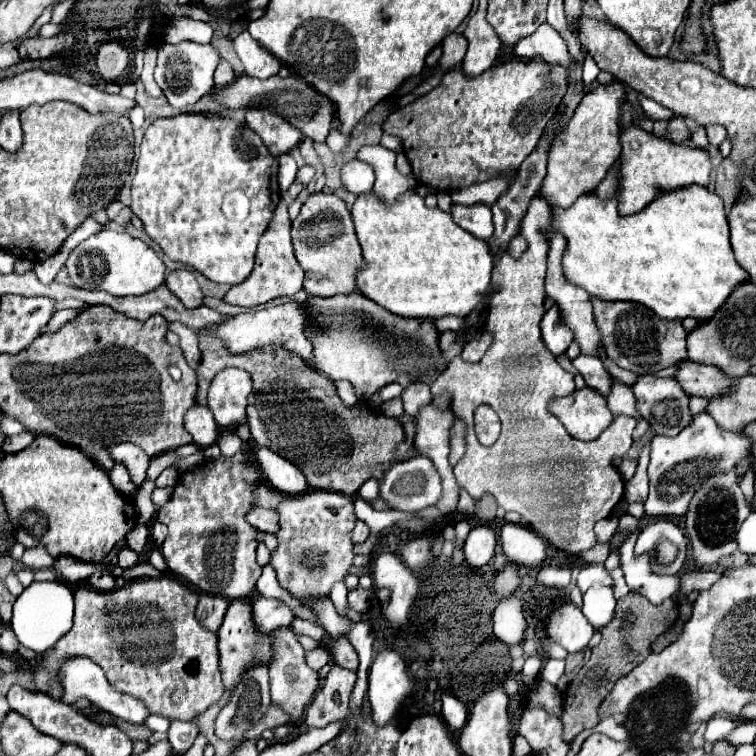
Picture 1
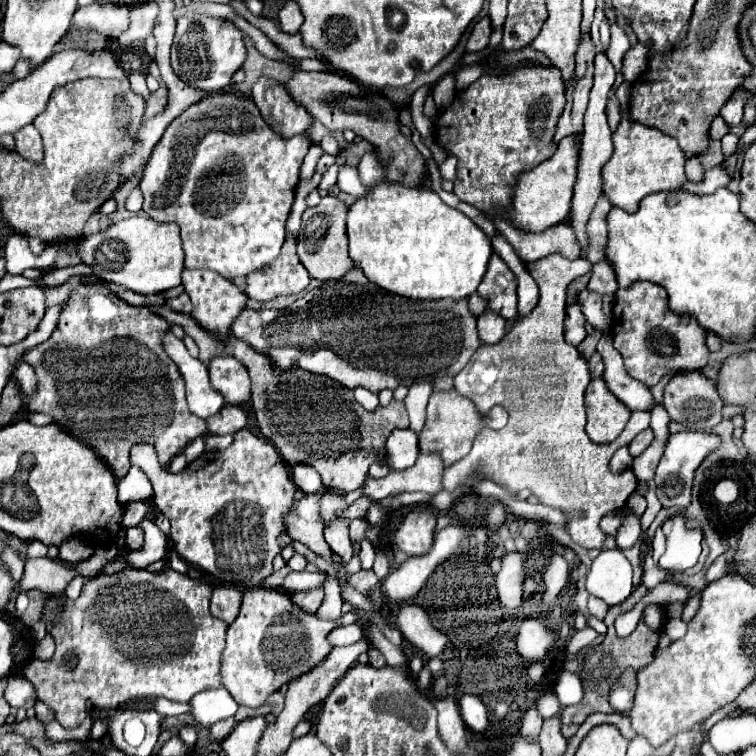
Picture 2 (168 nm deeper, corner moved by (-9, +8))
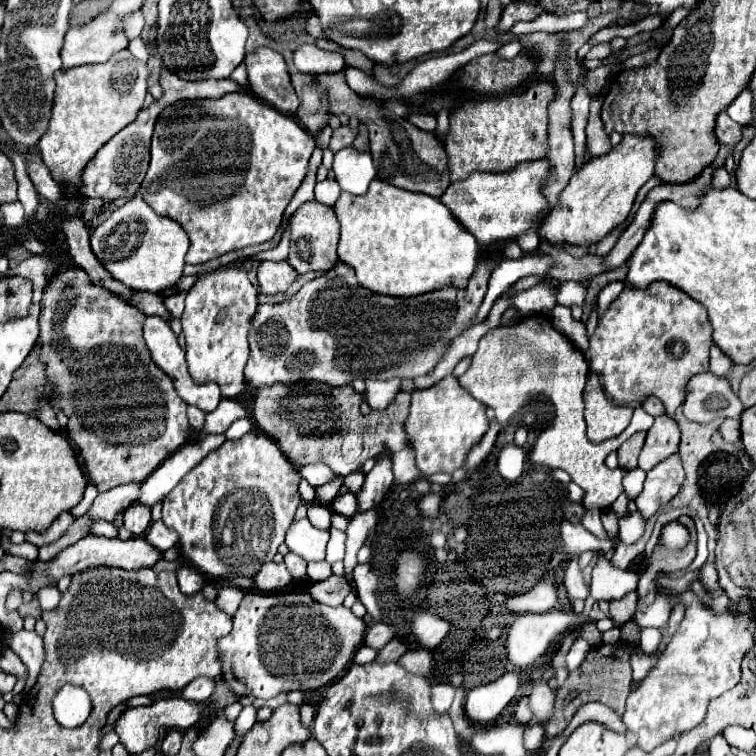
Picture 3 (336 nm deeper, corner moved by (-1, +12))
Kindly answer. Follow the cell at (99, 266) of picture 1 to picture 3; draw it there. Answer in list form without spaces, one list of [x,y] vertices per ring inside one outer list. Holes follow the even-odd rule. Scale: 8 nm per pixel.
[[[134,196],[120,208],[116,208],[90,236],[90,246],[100,264],[112,274],[114,280],[126,284],[132,290],[162,292],[176,284],[182,276],[184,254],[190,240],[172,218],[156,214],[144,200]]]

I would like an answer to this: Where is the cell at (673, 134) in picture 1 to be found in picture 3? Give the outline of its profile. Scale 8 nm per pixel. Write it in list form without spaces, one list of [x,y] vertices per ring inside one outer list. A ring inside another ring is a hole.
[[[720,112],[716,118],[716,138],[720,140],[720,144],[726,146],[736,146],[742,138],[742,126],[736,124],[726,112]]]

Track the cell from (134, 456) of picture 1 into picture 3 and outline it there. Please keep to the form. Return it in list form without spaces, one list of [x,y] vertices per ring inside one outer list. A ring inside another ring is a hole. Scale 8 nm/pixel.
[[[248,432],[240,440],[226,440],[182,478],[180,486],[162,502],[162,522],[178,534],[180,554],[202,572],[216,578],[256,576],[284,542],[286,528],[292,524],[300,502],[298,484],[298,470],[280,452],[274,440],[262,432]]]

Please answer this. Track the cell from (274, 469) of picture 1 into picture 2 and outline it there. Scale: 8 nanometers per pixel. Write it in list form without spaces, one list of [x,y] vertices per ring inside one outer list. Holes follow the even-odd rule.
[[[296,464],[290,468],[292,470],[292,478],[296,482],[296,486],[304,492],[304,494],[316,494],[320,492],[324,486],[322,486],[322,480],[320,480],[320,474],[312,468],[312,466],[306,466],[306,464]]]

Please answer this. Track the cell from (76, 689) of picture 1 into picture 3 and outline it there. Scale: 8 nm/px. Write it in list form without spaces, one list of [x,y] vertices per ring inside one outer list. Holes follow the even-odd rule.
[[[196,678],[196,680],[192,680],[182,692],[180,692],[180,698],[182,700],[194,700],[194,702],[204,702],[204,700],[208,700],[210,698],[210,694],[212,694],[212,690],[214,690],[214,680],[212,678]]]

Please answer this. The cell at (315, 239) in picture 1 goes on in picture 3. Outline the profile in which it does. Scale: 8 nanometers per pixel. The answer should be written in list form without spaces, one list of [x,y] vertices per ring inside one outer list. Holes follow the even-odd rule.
[[[316,200],[304,202],[294,214],[292,214],[292,236],[290,236],[290,256],[288,262],[294,266],[298,274],[306,274],[310,270],[314,272],[326,272],[338,262],[338,244],[340,236],[340,222],[334,214],[332,206],[320,204]]]

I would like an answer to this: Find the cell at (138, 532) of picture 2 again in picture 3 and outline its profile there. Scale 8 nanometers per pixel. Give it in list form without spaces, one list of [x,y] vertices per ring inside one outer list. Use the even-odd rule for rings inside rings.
[[[132,506],[124,514],[124,528],[132,532],[132,536],[144,536],[150,526],[150,508]]]

